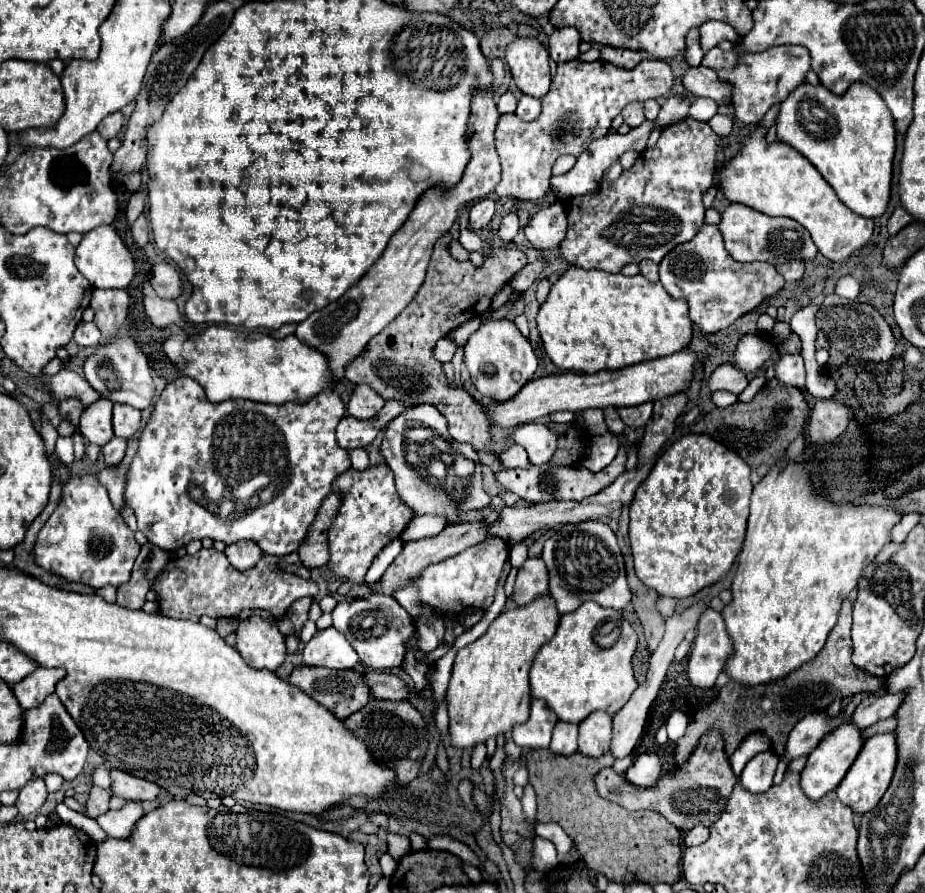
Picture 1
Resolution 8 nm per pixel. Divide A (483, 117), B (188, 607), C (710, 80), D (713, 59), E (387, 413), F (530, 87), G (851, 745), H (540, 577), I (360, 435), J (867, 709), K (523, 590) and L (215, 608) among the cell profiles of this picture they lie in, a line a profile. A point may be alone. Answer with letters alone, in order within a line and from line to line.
A
B L
C
D
E I
F
G
H K
J

